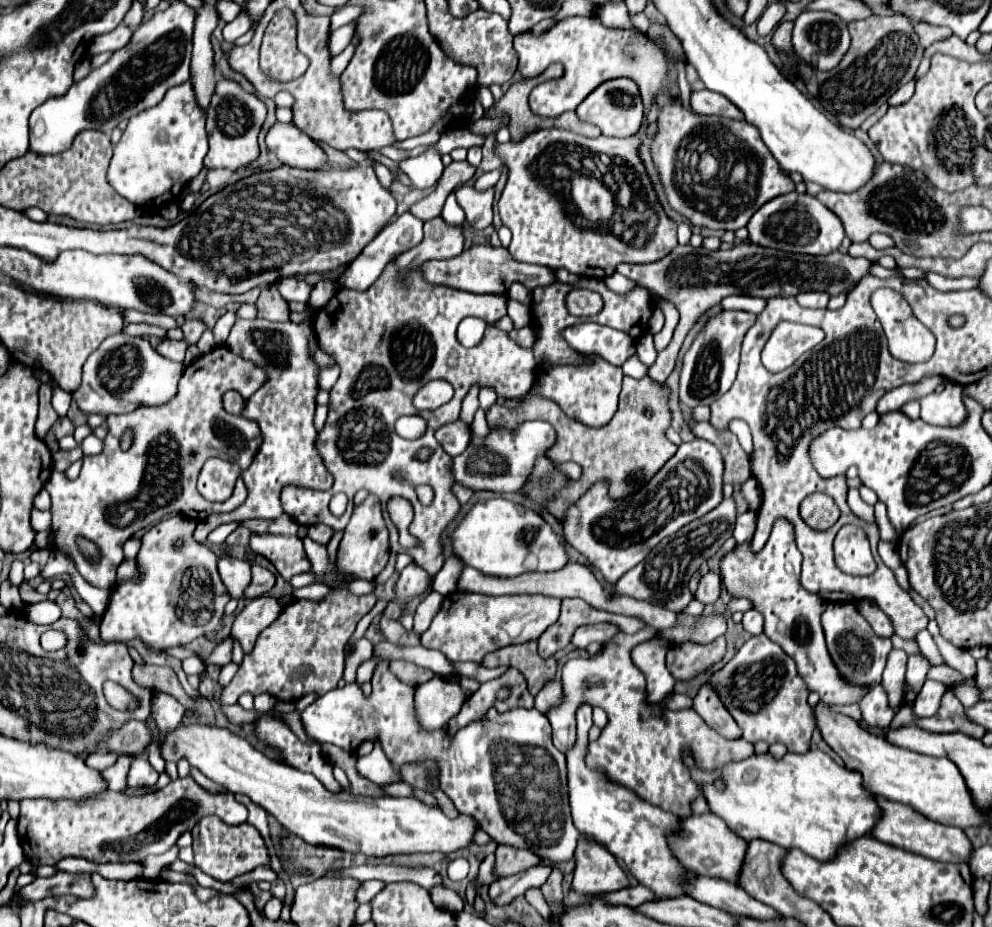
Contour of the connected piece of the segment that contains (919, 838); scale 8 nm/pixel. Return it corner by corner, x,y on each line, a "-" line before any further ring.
875,795
875,801
877,801
877,807
881,807
881,819
871,829
871,835
875,839
879,839
887,845
893,845
893,847
907,849
911,853
919,853
919,855
935,859
935,861
947,861
947,863
967,863
969,861
973,847
971,847
969,839
965,837
963,829
935,823
935,821
923,817
921,813
917,813
915,809
911,809
903,803
881,799
879,795

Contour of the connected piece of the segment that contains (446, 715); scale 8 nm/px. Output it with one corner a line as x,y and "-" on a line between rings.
433,677
427,683
419,685
415,693
419,723
425,729
443,729
447,727
449,719
459,713
463,701
465,699
463,699
459,683

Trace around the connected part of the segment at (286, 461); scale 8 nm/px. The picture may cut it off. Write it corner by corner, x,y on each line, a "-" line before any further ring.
237,319
237,323
233,325
231,335
227,339
227,347
243,359
251,359
257,365
265,367
269,373
269,381
247,401
247,405
237,391
227,391
223,397
223,405
229,413
241,413
257,421
263,433
263,443
251,467
241,473
249,489
247,501
231,513
211,515
207,521
197,523
193,537
199,543
205,541
209,531
223,523
279,517
283,513
279,505
279,493
287,483
311,489
329,489
333,485
333,475
323,467
323,461
315,447
317,429
313,427
313,411
317,395
317,365
307,355
307,343
311,333
311,321
297,325
291,321
271,323
265,319

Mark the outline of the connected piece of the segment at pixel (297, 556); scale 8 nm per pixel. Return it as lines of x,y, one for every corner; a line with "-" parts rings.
253,533
249,539
249,547
253,553
267,557
285,581
289,581
297,573
309,571
309,561
303,551
303,541
299,541
297,537

